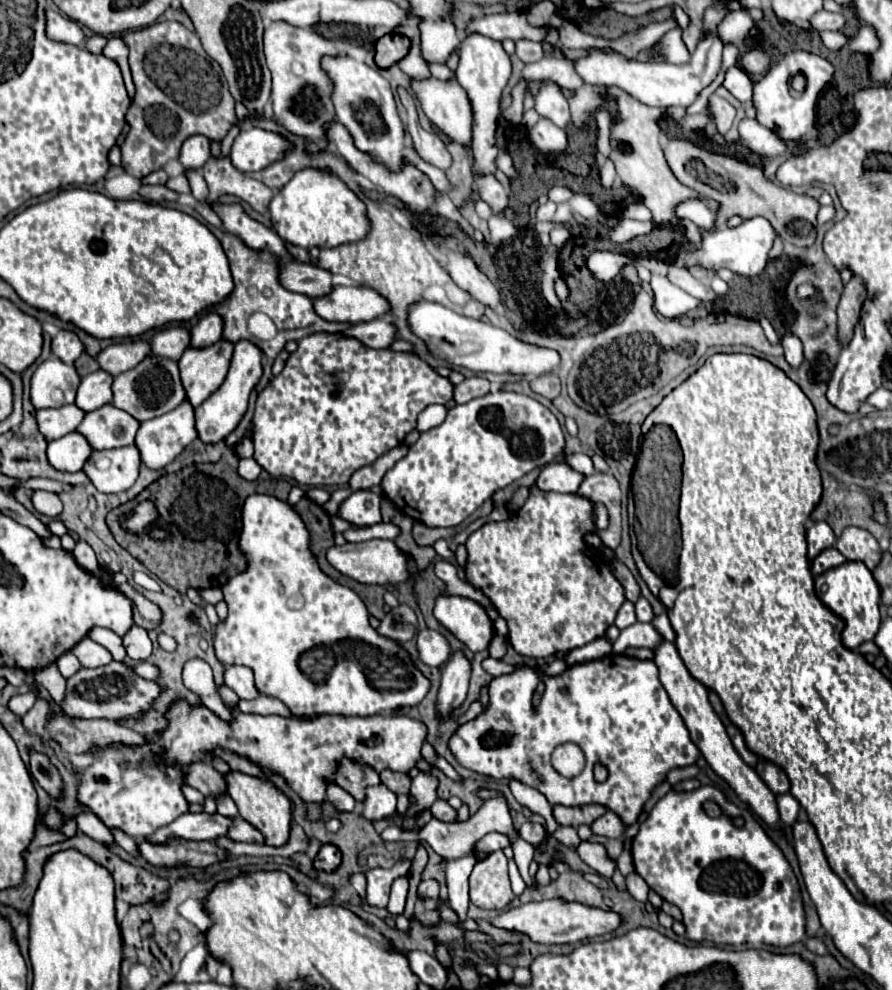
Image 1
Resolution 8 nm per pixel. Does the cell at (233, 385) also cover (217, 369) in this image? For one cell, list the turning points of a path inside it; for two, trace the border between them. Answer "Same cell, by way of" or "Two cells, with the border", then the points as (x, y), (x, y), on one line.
Two cells, with the border (195, 408), (199, 407), (203, 401), (206, 401), (223, 384), (229, 372), (236, 342)

